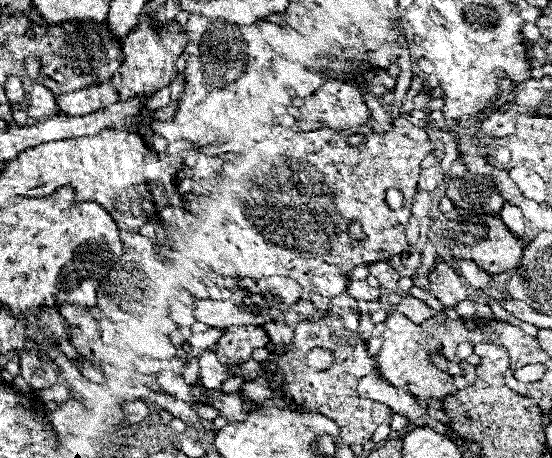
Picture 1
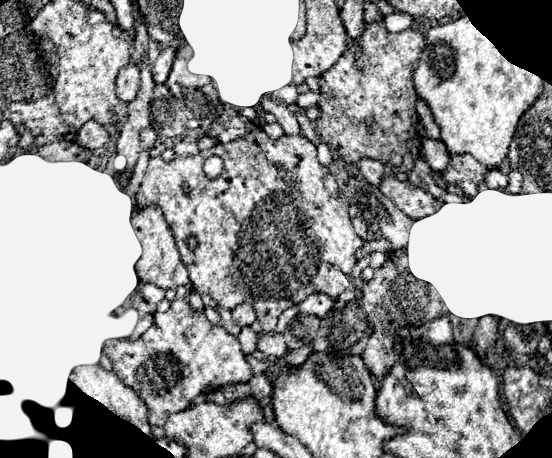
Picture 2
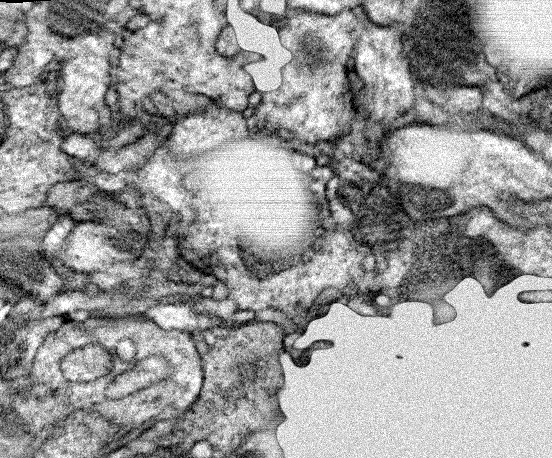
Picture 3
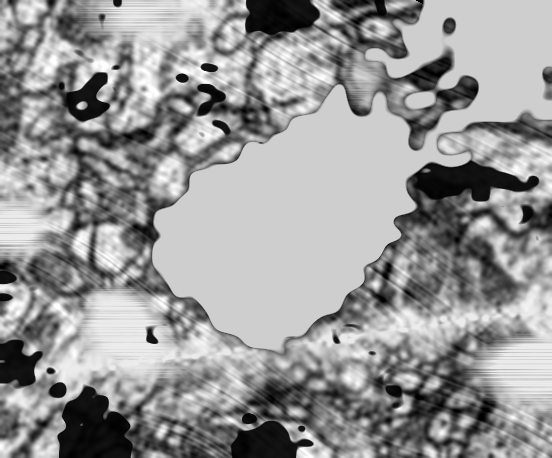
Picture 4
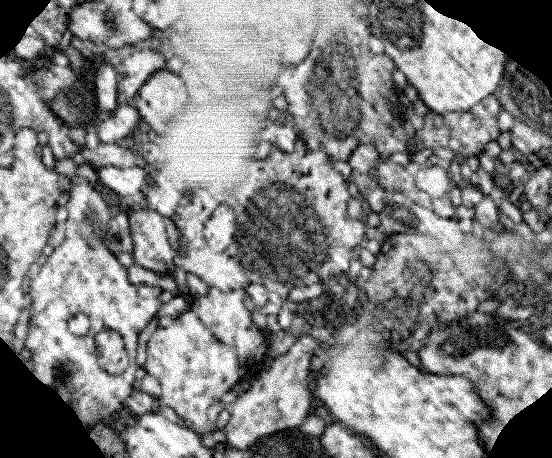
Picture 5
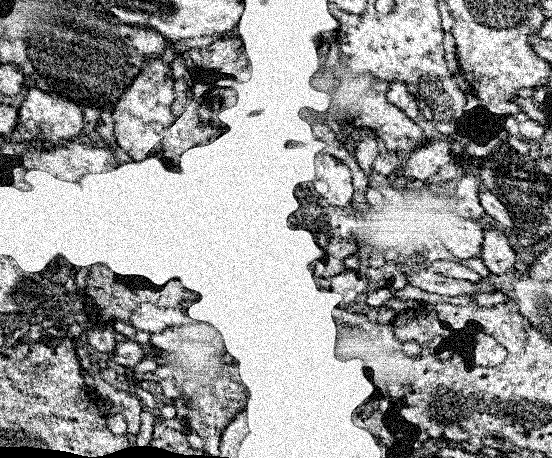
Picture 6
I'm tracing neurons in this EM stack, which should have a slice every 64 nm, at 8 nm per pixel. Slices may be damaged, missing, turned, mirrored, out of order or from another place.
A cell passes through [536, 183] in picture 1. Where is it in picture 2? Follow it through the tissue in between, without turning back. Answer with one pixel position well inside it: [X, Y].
[127, 82]

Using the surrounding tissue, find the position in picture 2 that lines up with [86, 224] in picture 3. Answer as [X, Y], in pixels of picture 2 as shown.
[173, 89]

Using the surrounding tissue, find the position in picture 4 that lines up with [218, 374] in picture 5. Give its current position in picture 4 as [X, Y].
[321, 83]

